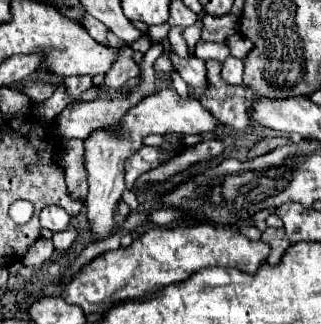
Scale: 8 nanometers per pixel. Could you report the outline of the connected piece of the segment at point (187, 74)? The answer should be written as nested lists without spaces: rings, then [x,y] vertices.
[[[169,52],[173,68],[181,74],[181,78],[193,86],[193,88],[207,88],[207,70],[205,70],[205,60],[201,58],[179,58],[175,52]]]

